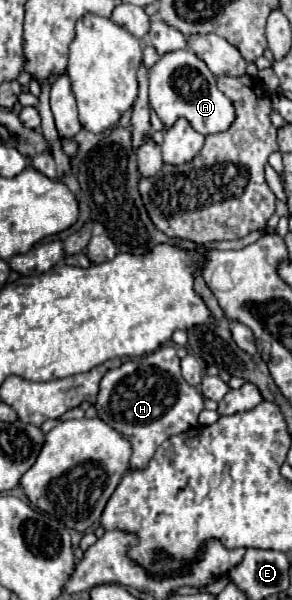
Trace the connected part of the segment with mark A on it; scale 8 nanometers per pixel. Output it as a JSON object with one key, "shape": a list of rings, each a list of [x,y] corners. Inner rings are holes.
{"shape":[[[174,50],[152,66],[150,70],[150,106],[162,120],[164,130],[170,130],[178,118],[186,118],[190,126],[202,136],[220,134],[232,126],[236,110],[232,100],[228,100],[216,86],[214,74],[208,70],[204,60],[196,58],[190,50]]]}

